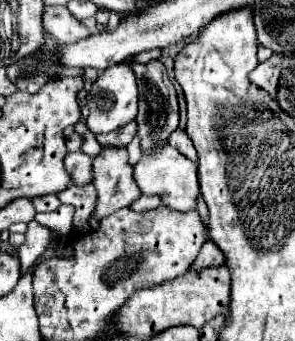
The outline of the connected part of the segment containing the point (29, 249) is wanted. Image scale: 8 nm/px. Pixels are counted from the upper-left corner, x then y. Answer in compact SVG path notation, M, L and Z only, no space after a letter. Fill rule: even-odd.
M29 222L27 232L25 232L25 244L17 248L17 256L21 260L23 270L29 268L37 256L43 254L43 250L49 246L51 240L51 230L47 226L41 226L39 222Z

